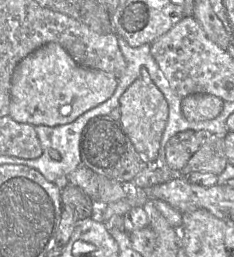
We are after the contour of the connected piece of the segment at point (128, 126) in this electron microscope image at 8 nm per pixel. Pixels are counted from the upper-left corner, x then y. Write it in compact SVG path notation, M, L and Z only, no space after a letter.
M149 77L136 79L123 93L119 100L120 122L136 151L149 163L158 160L158 152L163 131L166 127L169 107L160 89Z

